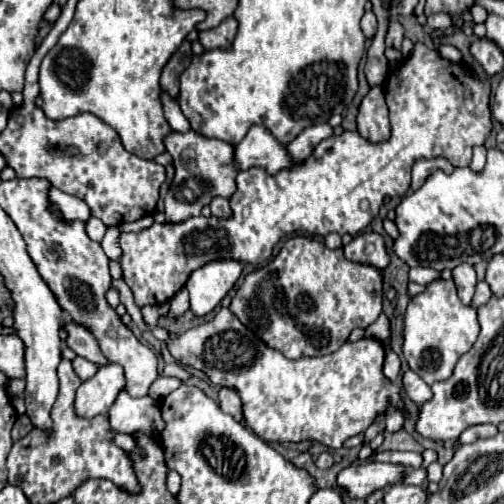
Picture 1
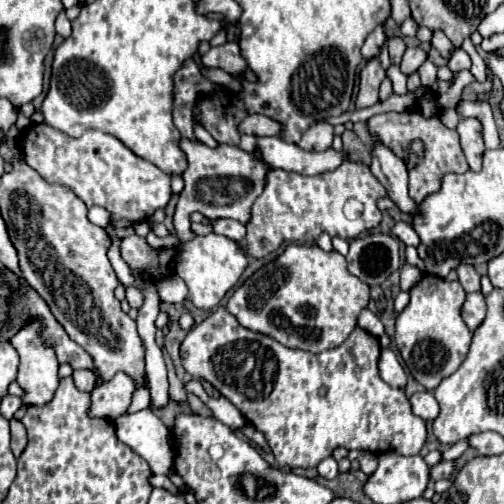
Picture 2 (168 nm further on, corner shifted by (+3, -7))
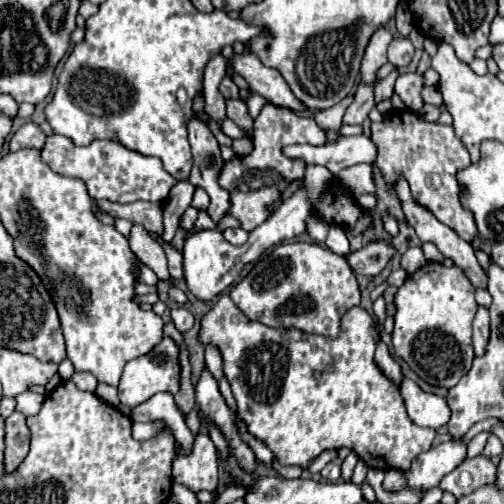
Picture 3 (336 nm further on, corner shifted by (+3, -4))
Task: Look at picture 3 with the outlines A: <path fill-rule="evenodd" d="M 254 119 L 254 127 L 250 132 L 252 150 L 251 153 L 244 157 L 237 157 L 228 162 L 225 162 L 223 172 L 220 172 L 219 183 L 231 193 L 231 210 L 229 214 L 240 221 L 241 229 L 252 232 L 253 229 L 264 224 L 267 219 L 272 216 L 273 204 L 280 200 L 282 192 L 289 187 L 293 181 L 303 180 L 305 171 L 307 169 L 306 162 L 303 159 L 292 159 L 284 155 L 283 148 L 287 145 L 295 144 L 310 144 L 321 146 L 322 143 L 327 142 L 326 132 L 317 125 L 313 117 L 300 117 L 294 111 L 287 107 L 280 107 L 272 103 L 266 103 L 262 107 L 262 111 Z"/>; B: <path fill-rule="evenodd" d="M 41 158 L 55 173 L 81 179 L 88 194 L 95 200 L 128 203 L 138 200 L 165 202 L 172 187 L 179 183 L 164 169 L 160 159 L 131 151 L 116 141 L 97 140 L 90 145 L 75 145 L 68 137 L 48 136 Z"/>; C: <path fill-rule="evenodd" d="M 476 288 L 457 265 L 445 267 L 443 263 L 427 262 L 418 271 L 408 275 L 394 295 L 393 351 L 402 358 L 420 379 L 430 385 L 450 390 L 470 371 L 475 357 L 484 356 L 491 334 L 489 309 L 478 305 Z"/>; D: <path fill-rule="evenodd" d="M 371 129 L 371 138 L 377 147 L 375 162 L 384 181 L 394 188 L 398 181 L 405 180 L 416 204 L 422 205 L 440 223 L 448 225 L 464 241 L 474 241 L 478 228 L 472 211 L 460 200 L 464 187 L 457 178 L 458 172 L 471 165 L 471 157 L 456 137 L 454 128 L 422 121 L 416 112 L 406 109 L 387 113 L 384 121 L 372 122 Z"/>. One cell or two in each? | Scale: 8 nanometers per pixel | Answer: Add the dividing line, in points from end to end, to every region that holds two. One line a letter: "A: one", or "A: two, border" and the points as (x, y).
A: one
B: one
C: two, border (479, 306), (472, 320), (472, 348), (475, 356)
D: one

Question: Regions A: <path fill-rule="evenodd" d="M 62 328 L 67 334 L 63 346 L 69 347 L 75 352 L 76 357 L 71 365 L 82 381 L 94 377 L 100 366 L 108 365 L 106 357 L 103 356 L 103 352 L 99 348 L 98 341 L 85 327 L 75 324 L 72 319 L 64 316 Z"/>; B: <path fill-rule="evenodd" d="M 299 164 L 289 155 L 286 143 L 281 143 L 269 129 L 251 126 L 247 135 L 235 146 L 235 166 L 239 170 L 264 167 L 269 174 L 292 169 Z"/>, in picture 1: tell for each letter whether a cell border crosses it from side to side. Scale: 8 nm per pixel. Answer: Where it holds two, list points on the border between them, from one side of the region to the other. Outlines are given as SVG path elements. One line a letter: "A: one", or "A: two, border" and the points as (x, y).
A: two, border (76, 356), (83, 356), (100, 365)
B: one

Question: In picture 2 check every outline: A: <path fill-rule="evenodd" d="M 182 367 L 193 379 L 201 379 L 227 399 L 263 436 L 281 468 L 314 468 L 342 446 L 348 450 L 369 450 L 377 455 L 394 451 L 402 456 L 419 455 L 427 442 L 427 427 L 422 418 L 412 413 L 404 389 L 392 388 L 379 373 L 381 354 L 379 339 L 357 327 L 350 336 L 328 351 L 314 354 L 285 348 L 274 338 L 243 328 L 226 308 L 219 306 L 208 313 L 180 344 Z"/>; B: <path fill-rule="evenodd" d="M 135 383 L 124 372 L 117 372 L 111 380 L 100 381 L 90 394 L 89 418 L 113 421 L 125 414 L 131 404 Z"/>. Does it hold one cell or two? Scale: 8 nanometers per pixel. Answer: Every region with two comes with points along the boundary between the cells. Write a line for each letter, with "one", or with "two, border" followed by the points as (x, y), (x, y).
A: one
B: one

